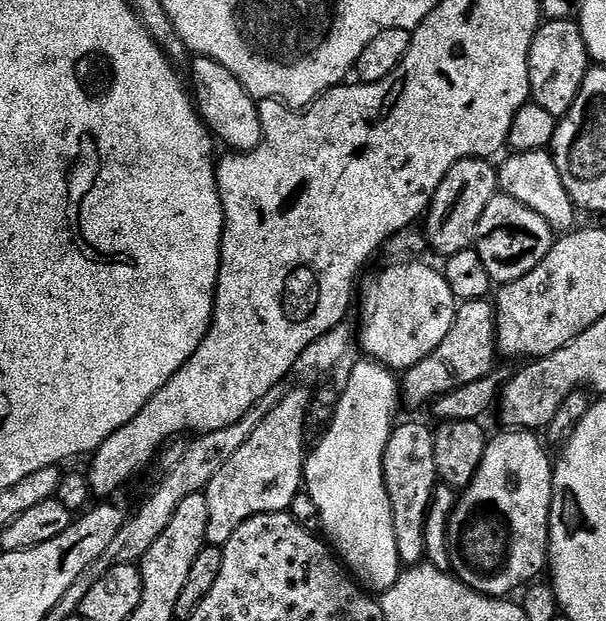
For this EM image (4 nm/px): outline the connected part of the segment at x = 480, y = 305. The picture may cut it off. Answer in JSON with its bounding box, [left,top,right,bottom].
[404,298,498,408]

